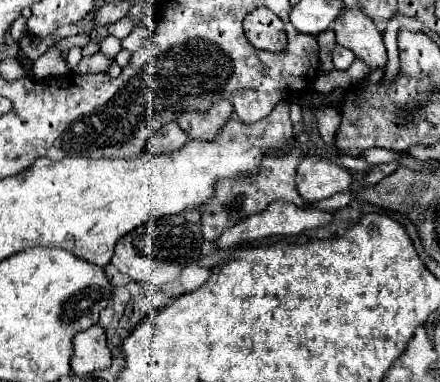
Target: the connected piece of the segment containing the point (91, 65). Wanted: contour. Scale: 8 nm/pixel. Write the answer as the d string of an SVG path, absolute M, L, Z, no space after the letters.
M98 52L98 54L92 54L92 56L88 56L88 58L82 58L82 60L78 62L78 66L74 68L74 72L80 72L80 74L88 74L88 72L106 72L110 64L112 64L112 60Z

